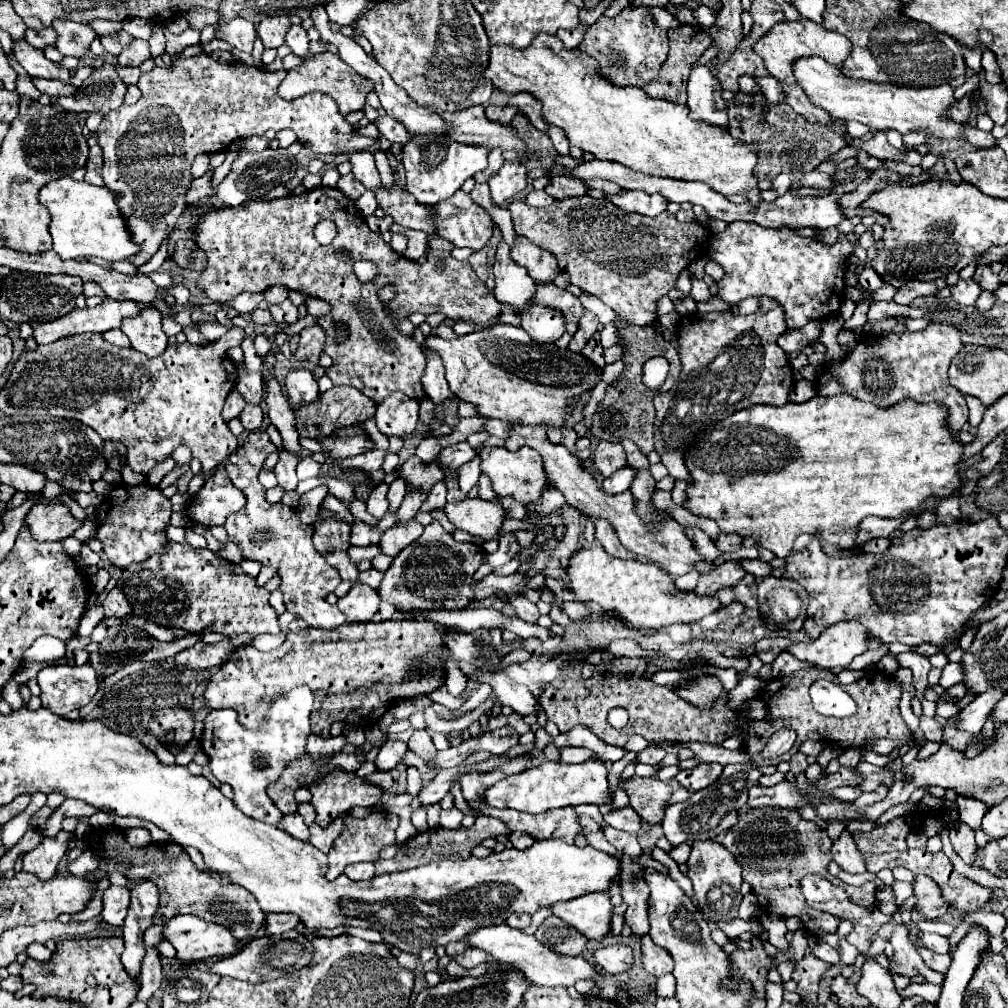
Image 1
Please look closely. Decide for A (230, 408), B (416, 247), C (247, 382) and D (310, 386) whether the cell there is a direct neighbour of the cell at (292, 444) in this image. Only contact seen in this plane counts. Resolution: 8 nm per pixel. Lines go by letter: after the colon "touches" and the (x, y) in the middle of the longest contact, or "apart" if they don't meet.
A: apart
B: apart
C: touches (264, 385)
D: touches (289, 403)

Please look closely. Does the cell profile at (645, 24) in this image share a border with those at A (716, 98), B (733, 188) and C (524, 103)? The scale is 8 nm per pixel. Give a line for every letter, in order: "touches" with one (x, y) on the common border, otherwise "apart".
A: apart
B: touches (602, 76)
C: apart

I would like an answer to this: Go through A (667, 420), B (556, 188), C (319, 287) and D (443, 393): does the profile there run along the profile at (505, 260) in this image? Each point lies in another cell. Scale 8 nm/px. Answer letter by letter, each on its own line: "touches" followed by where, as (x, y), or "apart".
A: apart
B: apart
C: touches (495, 297)
D: apart

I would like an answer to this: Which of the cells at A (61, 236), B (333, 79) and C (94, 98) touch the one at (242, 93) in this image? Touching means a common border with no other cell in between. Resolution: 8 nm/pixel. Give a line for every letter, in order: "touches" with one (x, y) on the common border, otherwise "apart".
A: touches (124, 219)
B: touches (308, 93)
C: touches (113, 109)

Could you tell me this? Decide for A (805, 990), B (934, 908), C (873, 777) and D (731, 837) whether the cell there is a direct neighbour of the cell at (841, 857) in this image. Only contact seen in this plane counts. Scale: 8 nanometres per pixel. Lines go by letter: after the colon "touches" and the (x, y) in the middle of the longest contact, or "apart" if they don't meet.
A: apart
B: apart
C: apart
D: touches (831, 851)

